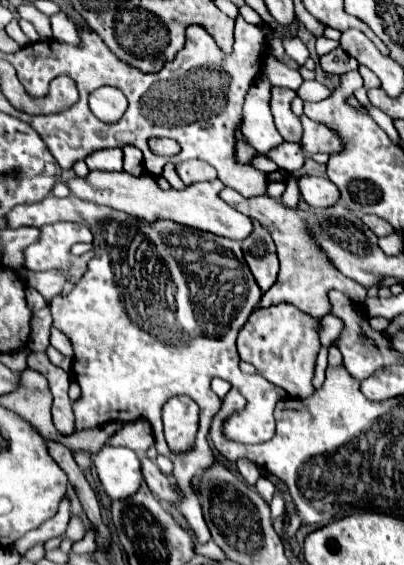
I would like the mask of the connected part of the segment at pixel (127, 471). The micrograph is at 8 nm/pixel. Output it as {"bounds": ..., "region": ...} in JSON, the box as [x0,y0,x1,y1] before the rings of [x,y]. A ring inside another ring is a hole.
{"bounds":[94,446,144,500],"region":[[[104,446],[94,458],[94,466],[106,494],[112,500],[130,498],[144,482],[140,460],[128,448]]]}

